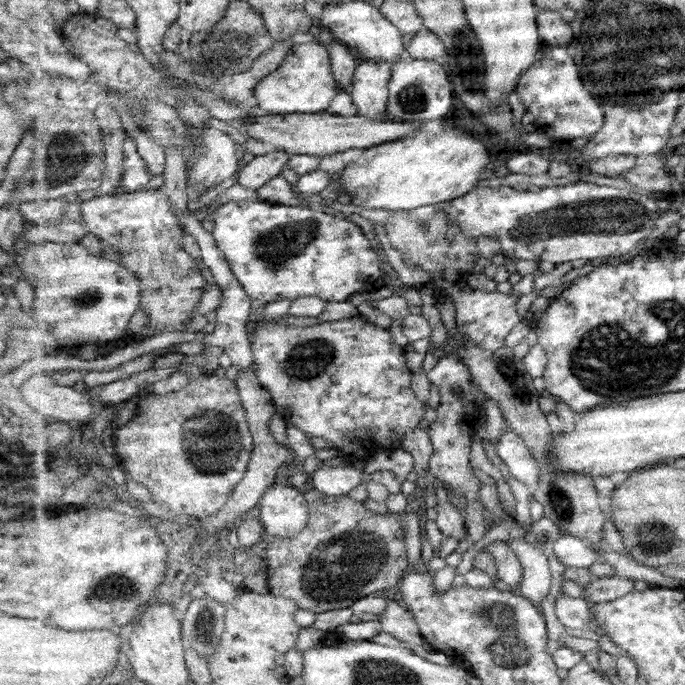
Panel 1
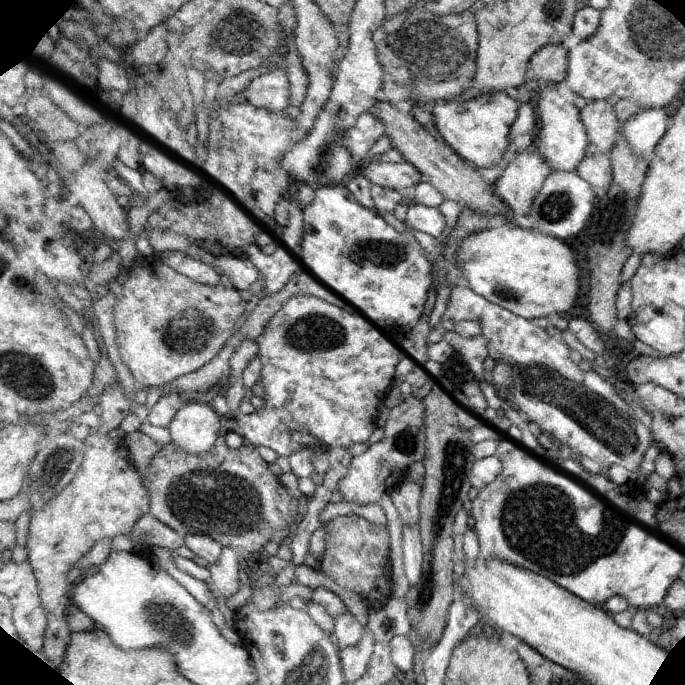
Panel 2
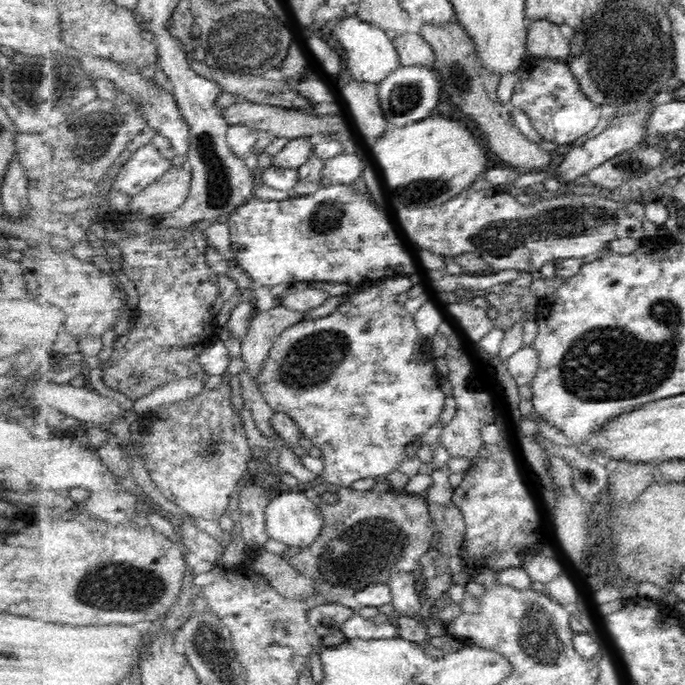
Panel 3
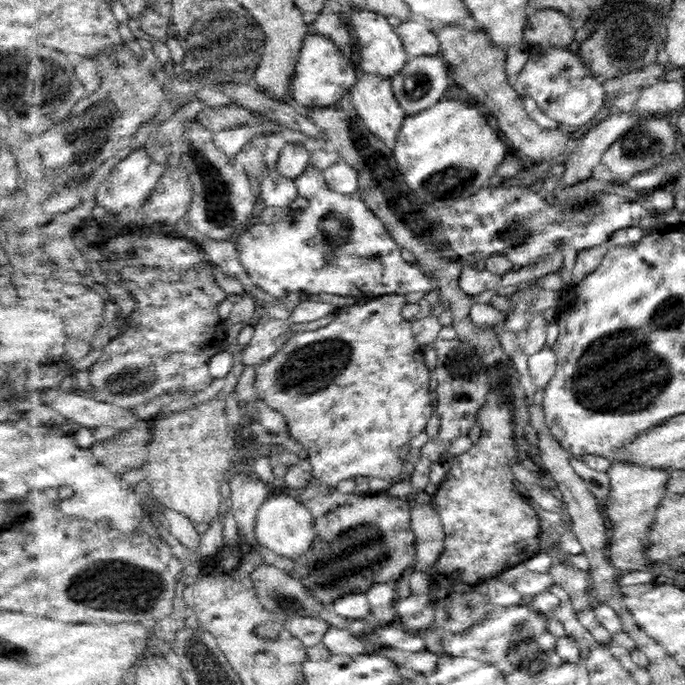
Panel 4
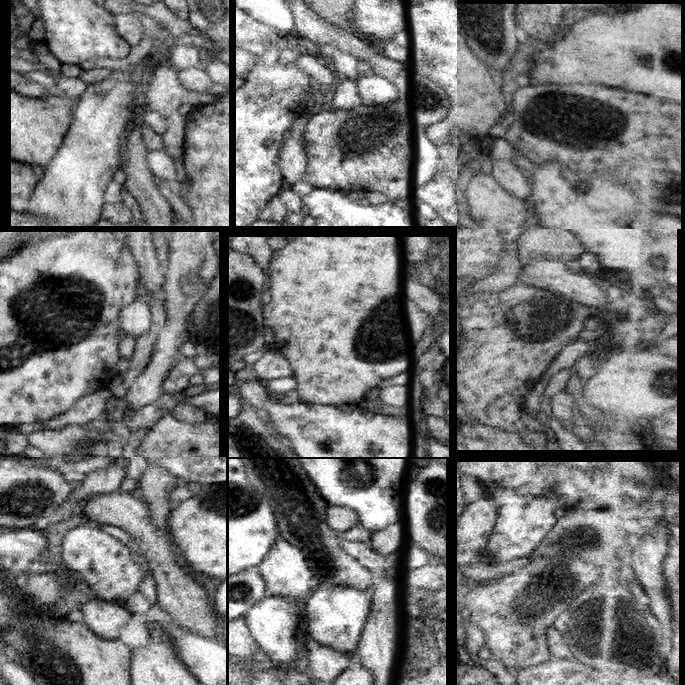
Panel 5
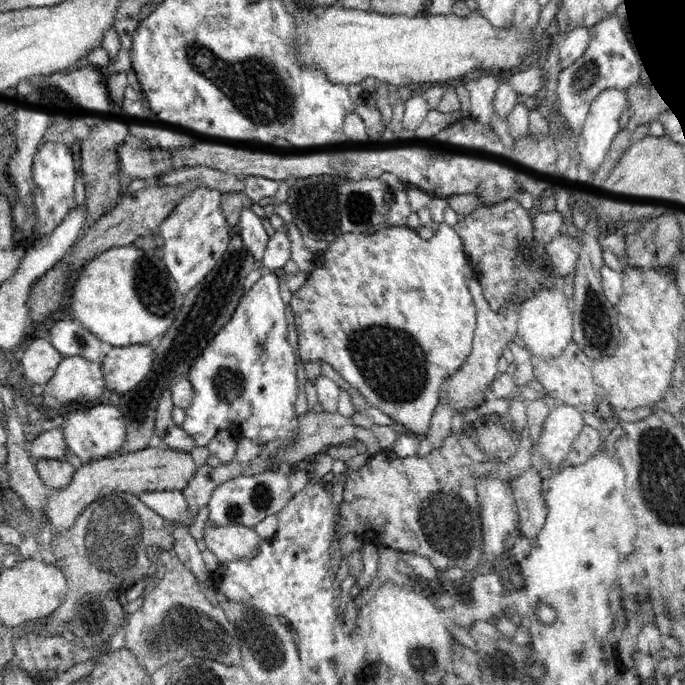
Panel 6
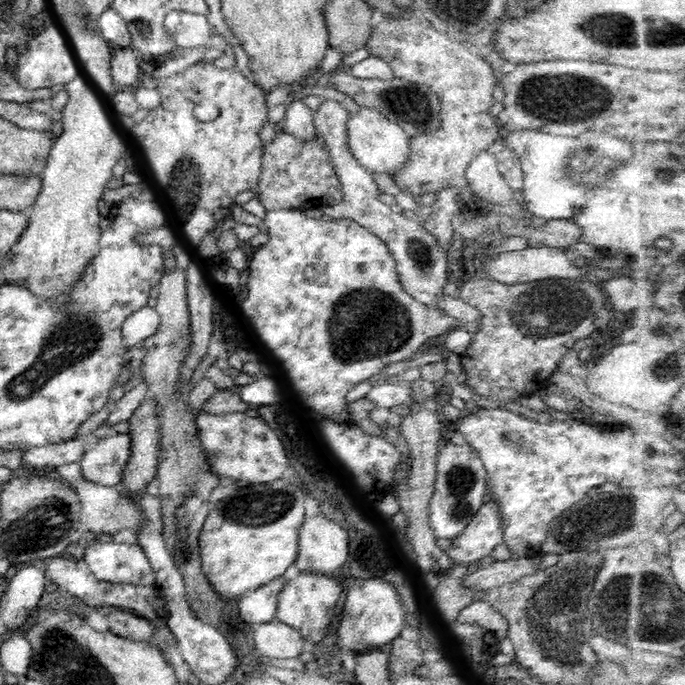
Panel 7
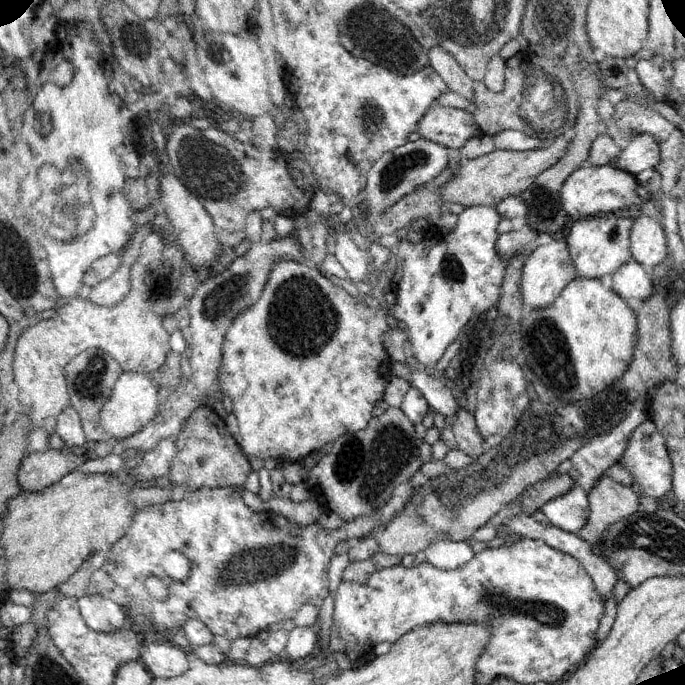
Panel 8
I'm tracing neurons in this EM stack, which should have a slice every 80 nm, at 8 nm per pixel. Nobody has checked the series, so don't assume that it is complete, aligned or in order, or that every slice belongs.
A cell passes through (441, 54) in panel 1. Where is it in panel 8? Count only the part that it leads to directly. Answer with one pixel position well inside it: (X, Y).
(649, 247)

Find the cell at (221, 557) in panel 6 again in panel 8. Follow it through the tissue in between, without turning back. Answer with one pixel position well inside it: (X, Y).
(455, 129)

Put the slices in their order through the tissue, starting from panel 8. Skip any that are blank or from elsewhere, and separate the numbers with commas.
8, 7, 6, 5, 4, 3, 2, 1

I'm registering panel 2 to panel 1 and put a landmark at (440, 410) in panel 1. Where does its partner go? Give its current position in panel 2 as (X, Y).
(378, 445)

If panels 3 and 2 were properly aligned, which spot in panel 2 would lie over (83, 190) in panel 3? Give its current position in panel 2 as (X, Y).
(212, 72)

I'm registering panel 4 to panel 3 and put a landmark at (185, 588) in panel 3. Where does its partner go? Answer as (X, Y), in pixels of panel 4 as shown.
(178, 589)

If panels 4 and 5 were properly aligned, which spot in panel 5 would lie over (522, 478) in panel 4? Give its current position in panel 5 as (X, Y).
(191, 197)

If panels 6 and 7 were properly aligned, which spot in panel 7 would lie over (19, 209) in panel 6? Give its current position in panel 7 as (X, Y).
(129, 606)

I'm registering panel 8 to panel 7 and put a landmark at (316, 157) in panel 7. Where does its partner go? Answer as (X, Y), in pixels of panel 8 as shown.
(175, 444)

